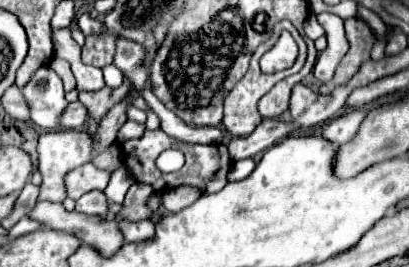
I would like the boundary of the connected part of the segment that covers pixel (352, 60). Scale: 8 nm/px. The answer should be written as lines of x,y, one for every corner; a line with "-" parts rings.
351,17
345,21
345,33
347,33
351,49
341,59
333,79
319,87
319,95
331,95
333,89
347,85
351,77
361,69
361,65
371,59
371,49
375,45
375,33
369,29
369,25
365,21
359,21
359,17

